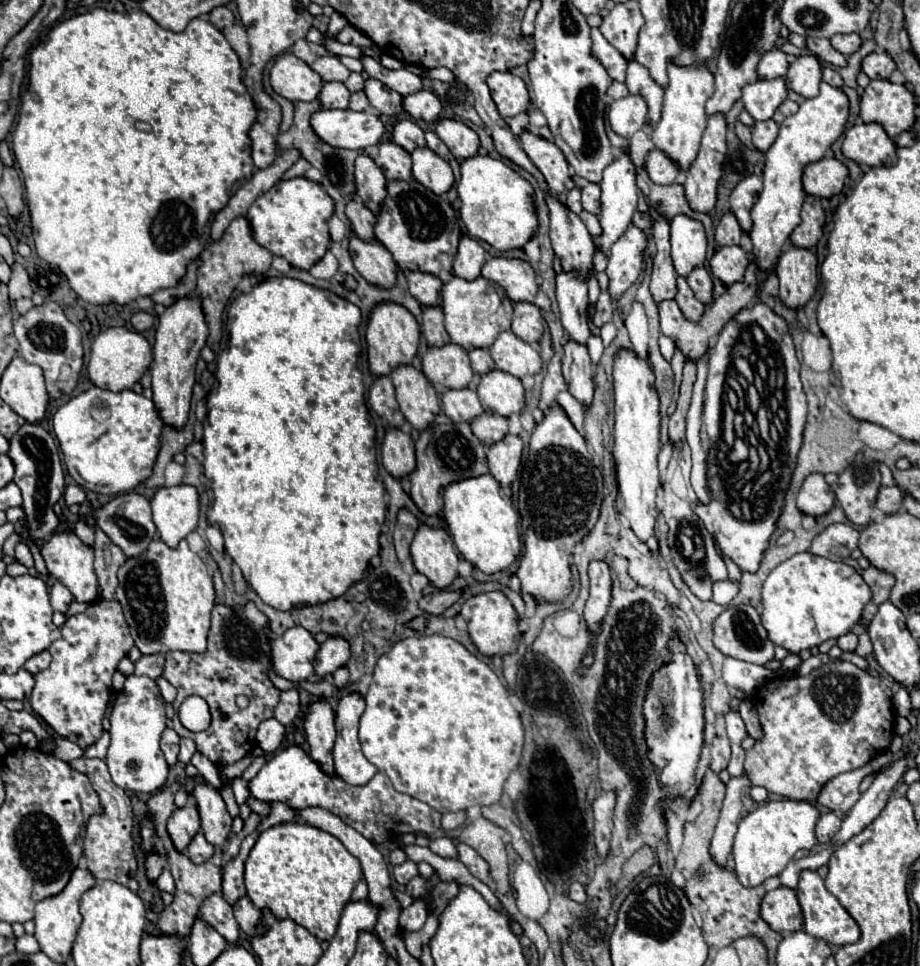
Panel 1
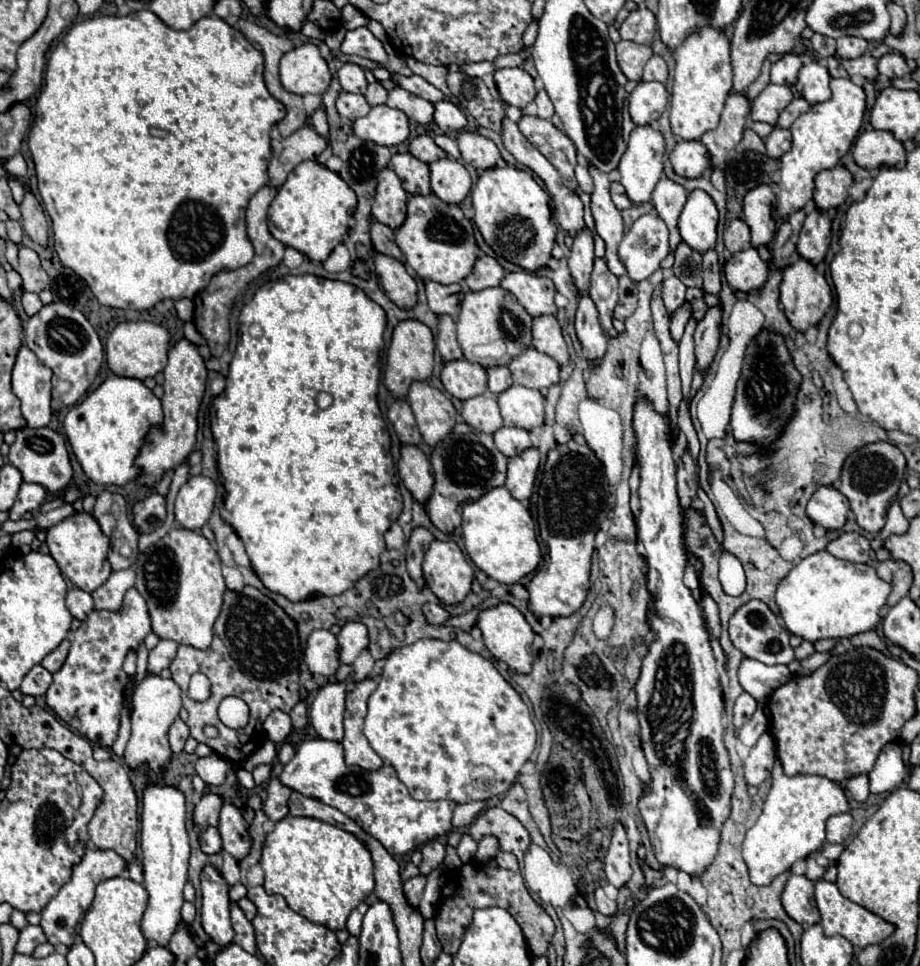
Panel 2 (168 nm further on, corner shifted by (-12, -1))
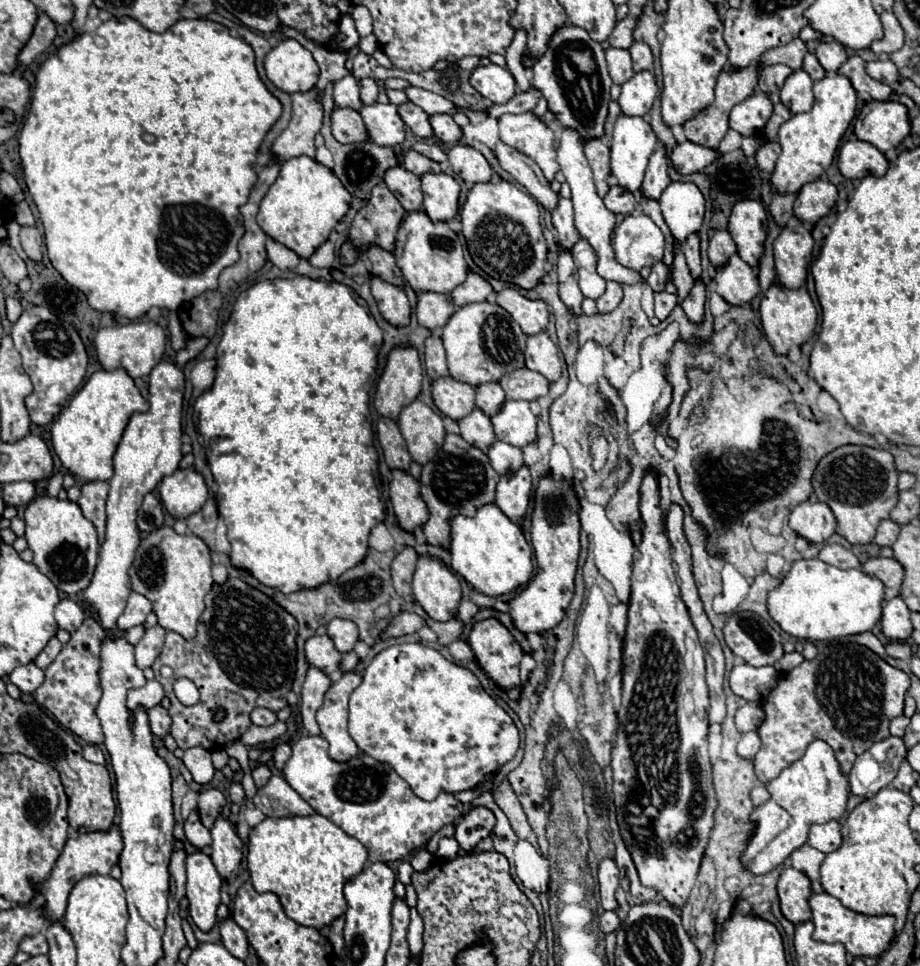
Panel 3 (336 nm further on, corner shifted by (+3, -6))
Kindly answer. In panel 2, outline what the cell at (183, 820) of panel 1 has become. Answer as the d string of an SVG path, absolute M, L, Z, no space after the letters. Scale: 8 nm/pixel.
M205 793L195 805L195 823L205 829L209 825L219 823L219 811L223 807L223 799L217 793Z

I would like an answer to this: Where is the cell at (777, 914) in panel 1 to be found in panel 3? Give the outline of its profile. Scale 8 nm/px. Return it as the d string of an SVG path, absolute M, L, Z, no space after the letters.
M786 868L780 874L778 880L778 898L780 898L780 910L786 920L792 924L800 924L810 920L810 908L808 908L808 896L810 896L810 880L802 872L794 868Z

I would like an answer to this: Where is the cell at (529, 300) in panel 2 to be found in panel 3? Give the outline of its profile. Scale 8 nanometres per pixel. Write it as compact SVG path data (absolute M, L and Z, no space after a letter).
M504 288L496 294L496 304L502 306L526 334L538 334L546 330L550 314L542 300L530 300L518 292L518 288Z

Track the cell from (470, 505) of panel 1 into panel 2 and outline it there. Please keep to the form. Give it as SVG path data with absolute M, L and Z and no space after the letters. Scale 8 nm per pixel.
M495 487L477 501L463 505L463 541L471 561L491 579L513 585L533 573L541 563L535 523L531 513L511 497L505 487Z

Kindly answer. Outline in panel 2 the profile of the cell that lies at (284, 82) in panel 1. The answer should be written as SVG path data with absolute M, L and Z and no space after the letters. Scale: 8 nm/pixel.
M305 43L281 57L281 83L287 91L323 95L331 83L331 71L319 47Z

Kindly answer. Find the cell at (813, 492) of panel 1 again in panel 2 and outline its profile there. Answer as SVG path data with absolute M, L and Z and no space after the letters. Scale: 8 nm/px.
M819 487L807 503L807 517L829 529L841 529L847 521L849 503L835 487Z

